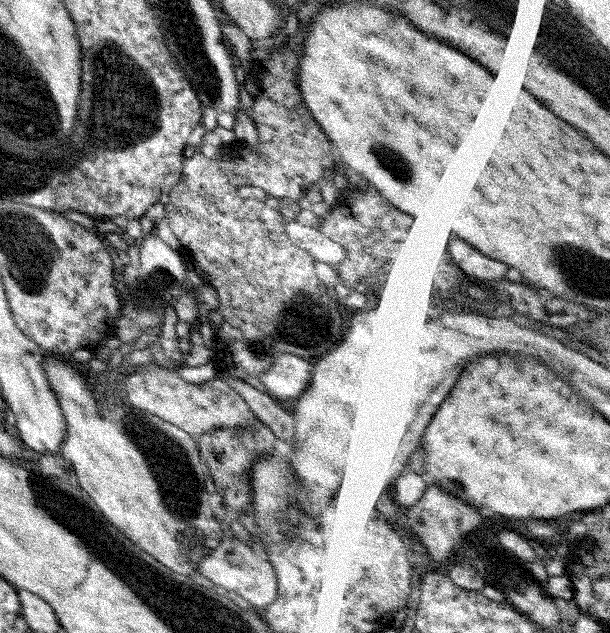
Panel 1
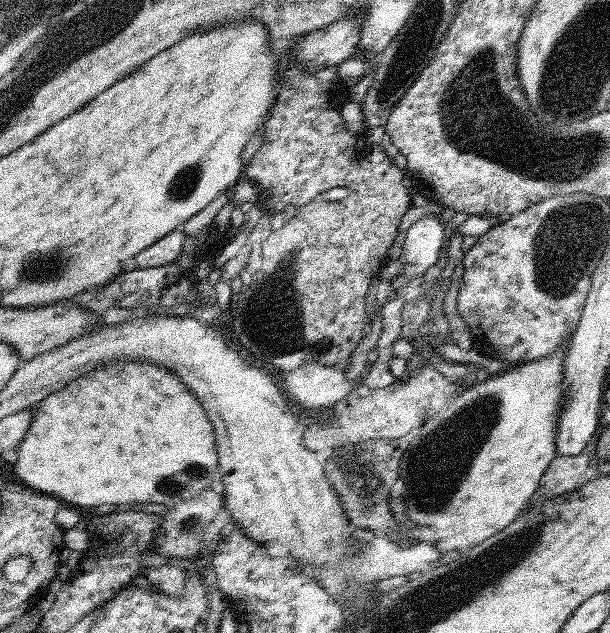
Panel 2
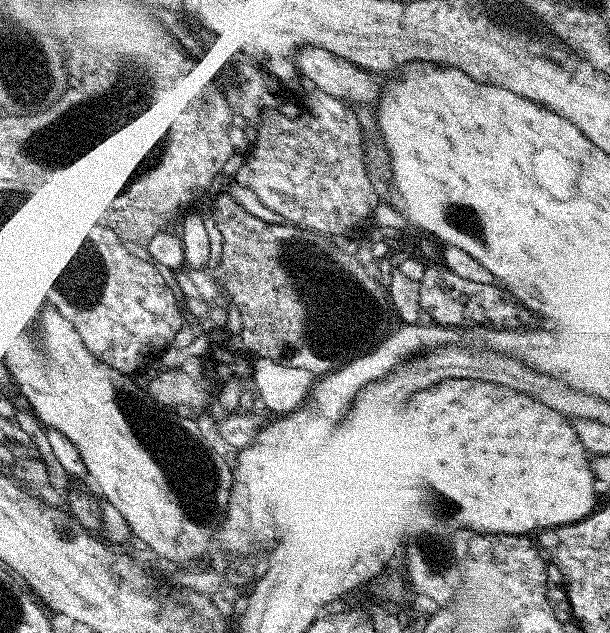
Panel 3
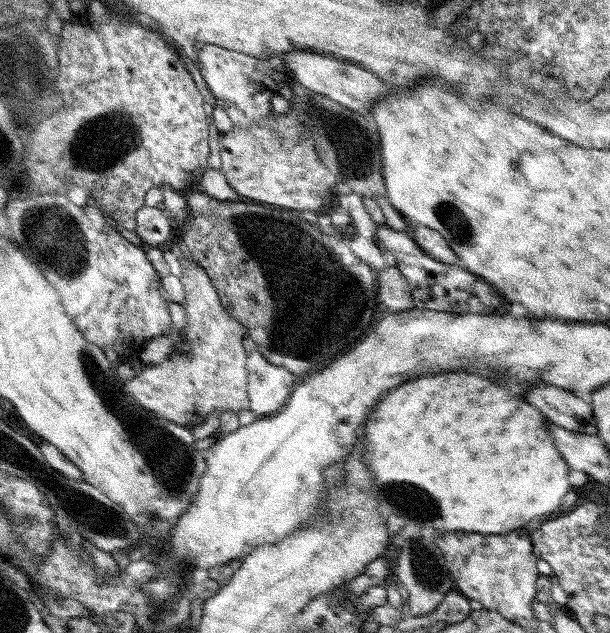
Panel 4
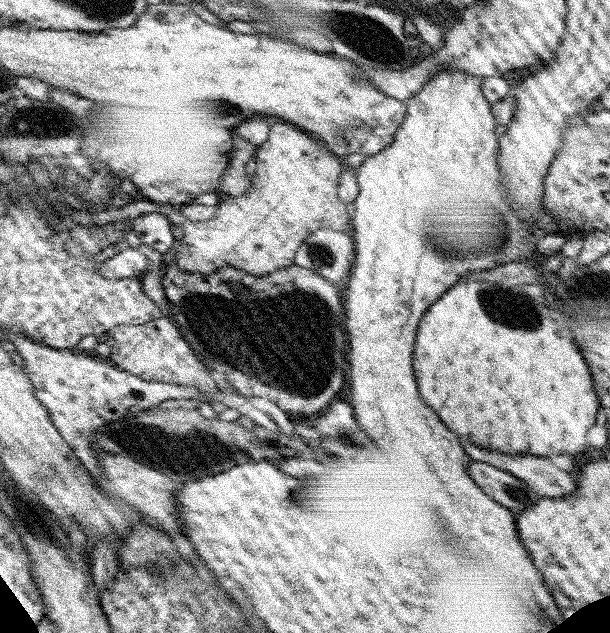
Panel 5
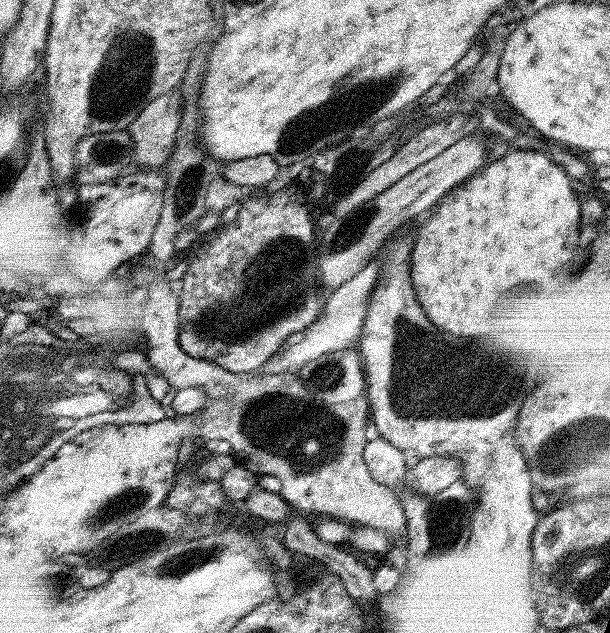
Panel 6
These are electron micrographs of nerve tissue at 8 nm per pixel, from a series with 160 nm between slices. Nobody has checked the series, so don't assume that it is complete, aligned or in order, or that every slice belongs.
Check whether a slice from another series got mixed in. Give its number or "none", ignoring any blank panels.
none

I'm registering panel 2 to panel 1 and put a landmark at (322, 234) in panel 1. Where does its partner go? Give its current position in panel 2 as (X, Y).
(257, 238)

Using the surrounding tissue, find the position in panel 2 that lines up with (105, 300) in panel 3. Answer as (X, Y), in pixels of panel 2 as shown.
(533, 276)

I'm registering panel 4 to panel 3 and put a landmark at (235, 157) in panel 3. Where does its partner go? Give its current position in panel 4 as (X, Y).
(215, 143)

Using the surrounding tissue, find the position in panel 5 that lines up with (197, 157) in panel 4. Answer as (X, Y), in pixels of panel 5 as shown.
(120, 307)

